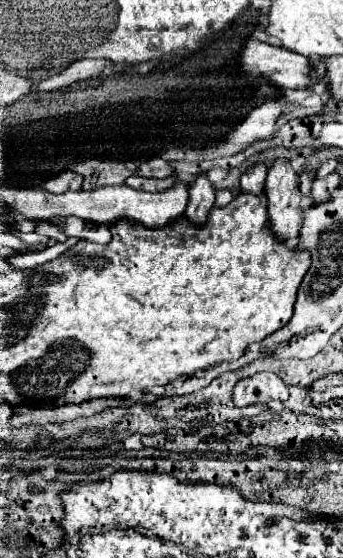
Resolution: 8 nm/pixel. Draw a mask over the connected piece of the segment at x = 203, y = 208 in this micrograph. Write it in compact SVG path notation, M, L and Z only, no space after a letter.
M202 172L188 186L188 206L184 214L190 222L202 224L206 222L206 216L212 206L214 206L214 188L208 176Z

